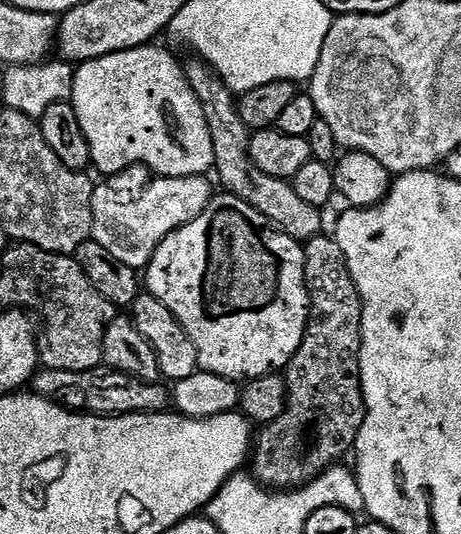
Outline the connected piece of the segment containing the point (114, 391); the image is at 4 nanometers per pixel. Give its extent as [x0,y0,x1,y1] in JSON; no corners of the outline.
[33,367,169,415]

